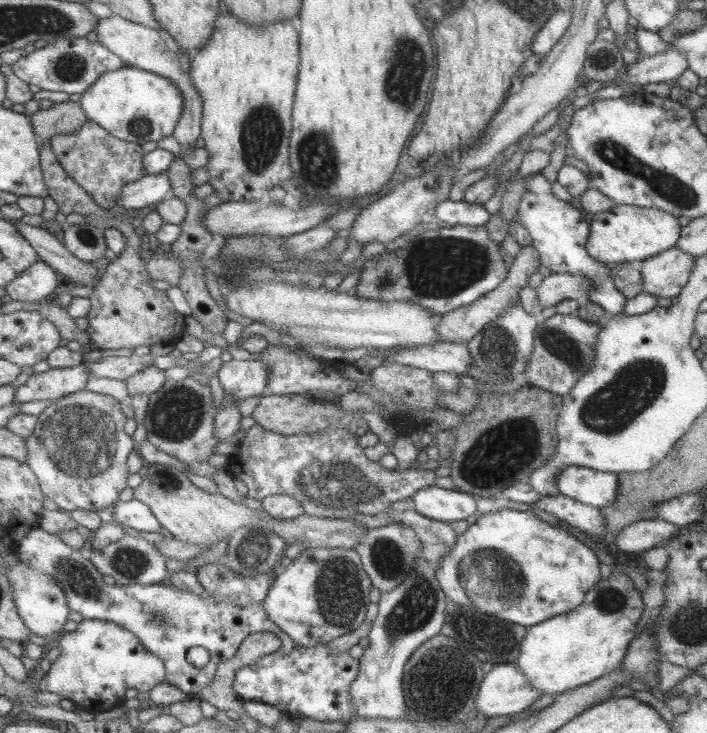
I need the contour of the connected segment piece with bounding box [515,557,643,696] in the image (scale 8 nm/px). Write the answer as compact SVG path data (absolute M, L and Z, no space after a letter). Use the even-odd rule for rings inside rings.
M617 557L617 563L609 577L600 578L585 593L579 606L538 622L526 631L515 664L540 695L563 694L620 669L643 612L643 600L624 571L625 560Z

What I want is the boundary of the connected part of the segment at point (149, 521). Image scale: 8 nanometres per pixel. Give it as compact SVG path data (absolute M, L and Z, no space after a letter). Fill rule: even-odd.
M136 498L128 502L118 501L113 507L112 516L119 524L132 527L140 533L160 532L166 534L156 514L145 502Z

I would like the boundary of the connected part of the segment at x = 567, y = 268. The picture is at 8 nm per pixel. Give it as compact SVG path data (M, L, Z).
M541 172L522 176L521 179L527 185L527 190L517 203L519 206L514 219L517 219L529 234L539 264L545 266L551 274L579 274L583 278L589 278L591 291L587 300L611 314L623 313L626 299L613 285L610 265L595 261L585 251L585 242L589 238L589 224L585 222L584 214L569 202L555 198L551 193L551 185Z

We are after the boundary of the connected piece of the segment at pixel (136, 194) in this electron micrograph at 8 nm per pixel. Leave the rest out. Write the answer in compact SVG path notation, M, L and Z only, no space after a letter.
M168 171L161 174L146 174L121 189L118 204L126 211L135 212L155 202L161 203L172 195L172 181Z

